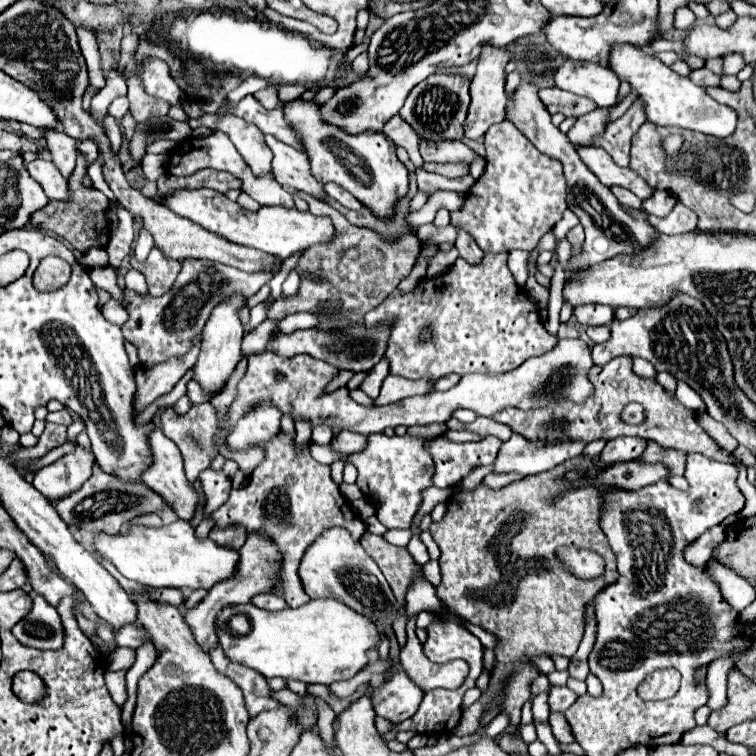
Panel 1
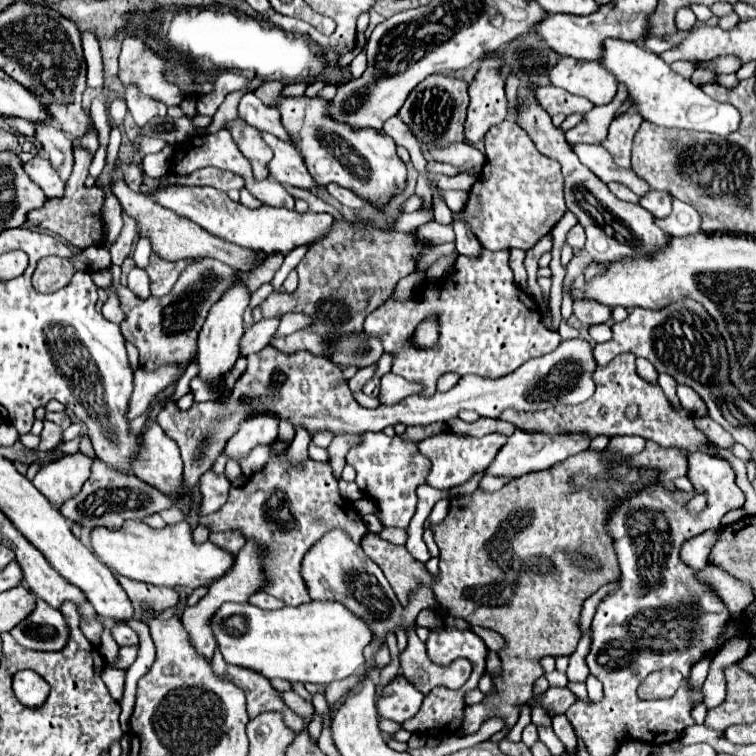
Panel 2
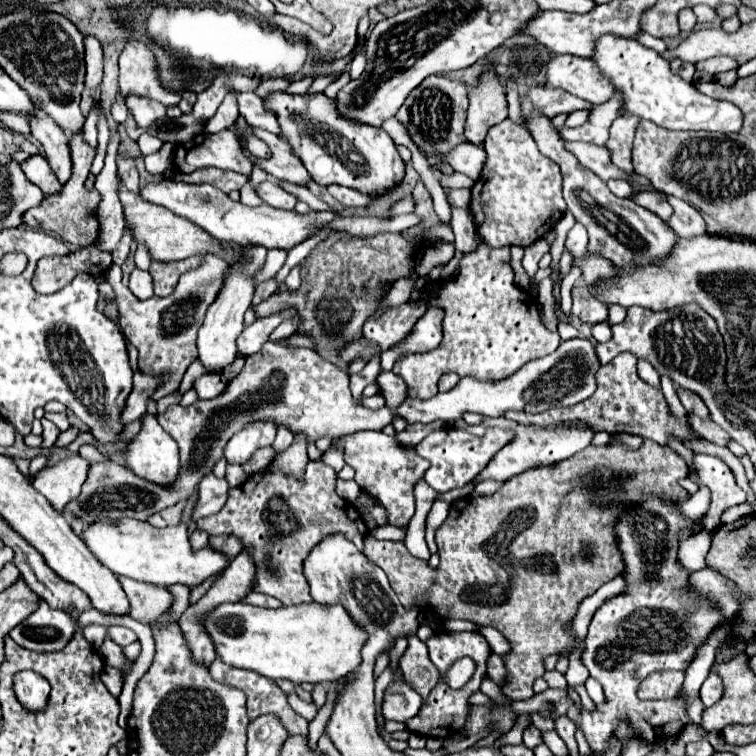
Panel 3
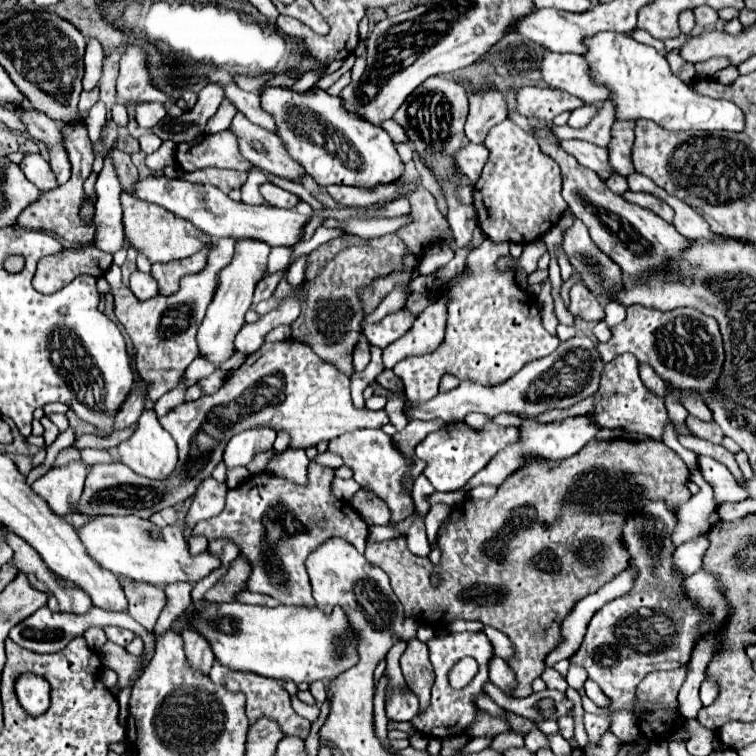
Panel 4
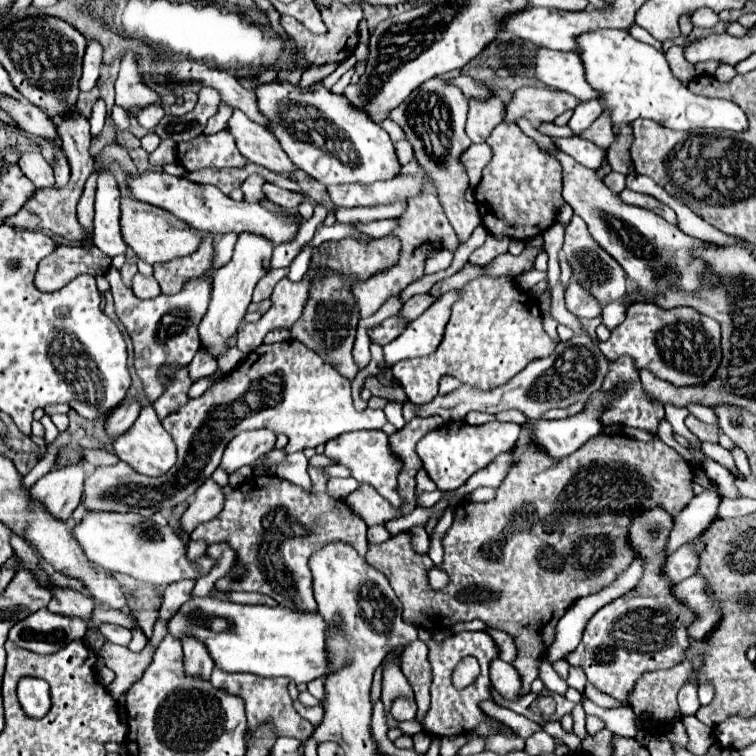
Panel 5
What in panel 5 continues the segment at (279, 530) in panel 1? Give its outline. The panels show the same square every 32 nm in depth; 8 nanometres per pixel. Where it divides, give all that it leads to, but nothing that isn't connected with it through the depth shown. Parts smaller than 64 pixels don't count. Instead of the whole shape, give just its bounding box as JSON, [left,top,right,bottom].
[190,468,368,612]

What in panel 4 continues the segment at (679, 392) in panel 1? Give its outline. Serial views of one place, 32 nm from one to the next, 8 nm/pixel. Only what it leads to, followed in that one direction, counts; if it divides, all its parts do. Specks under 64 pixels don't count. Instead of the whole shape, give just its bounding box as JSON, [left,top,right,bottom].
[684,398,712,420]

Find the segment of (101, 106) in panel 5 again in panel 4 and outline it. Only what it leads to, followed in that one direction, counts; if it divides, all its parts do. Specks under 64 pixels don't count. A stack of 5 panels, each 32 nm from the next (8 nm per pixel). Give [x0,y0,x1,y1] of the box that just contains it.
[85,101,106,144]

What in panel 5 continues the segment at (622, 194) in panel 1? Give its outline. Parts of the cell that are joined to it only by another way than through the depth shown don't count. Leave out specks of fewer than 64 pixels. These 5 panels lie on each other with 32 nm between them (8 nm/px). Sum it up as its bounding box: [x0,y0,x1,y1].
[603,171,626,194]

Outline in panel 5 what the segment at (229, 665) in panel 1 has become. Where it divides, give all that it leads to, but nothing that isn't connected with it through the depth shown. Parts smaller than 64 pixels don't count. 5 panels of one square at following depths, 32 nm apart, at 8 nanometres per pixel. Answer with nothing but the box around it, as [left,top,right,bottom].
[210,666,314,742]

